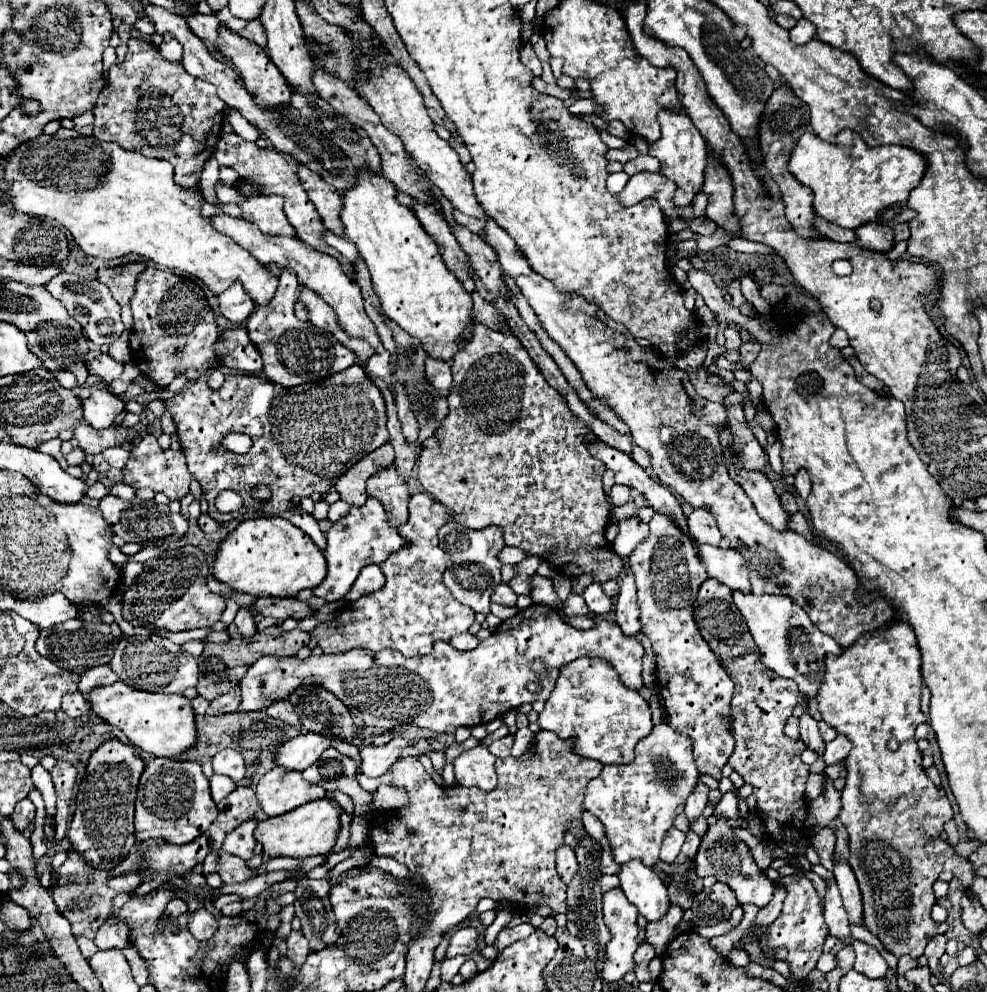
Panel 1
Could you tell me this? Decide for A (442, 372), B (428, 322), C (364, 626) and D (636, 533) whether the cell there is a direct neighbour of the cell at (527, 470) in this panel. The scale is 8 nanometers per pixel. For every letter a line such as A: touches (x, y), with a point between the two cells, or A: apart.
A: touches (451, 378)
B: touches (460, 340)
C: touches (438, 501)
D: touches (617, 553)

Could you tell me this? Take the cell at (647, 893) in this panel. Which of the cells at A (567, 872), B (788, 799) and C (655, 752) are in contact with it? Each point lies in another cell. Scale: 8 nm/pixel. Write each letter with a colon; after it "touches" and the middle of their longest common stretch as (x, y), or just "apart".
A: apart
B: apart
C: touches (647, 866)

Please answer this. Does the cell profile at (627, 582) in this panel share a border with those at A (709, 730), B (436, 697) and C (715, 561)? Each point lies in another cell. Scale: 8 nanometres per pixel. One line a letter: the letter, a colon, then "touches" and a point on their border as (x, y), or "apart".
A: touches (636, 596)
B: touches (622, 630)
C: apart

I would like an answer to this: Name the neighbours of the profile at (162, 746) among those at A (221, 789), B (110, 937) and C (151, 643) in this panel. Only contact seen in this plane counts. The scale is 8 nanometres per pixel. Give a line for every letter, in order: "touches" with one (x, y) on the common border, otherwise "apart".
A: apart
B: apart
C: touches (148, 691)

